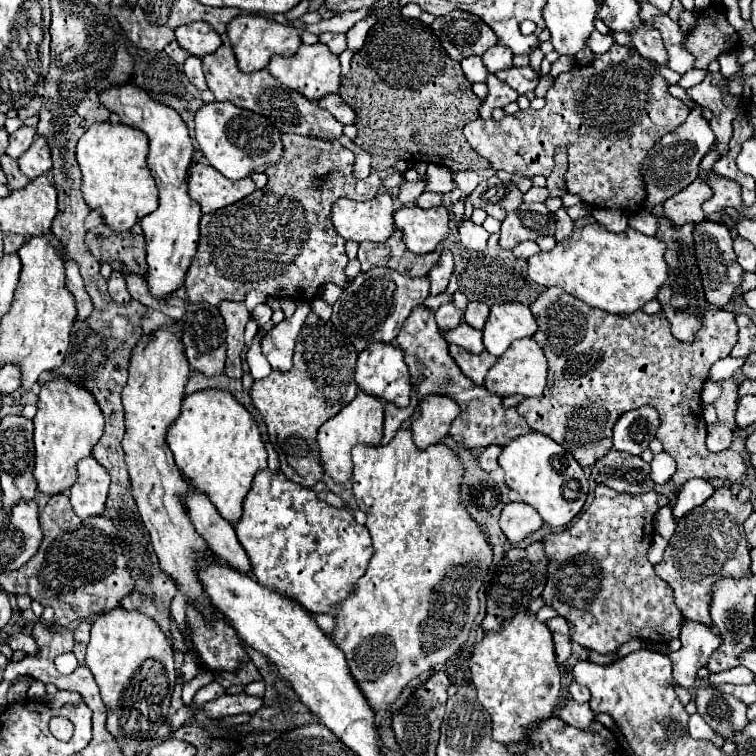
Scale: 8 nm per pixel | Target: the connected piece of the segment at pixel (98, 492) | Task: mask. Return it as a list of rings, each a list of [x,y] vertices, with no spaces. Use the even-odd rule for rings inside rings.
[[[94,457],[78,461],[78,479],[70,489],[70,503],[78,517],[88,519],[104,513],[110,477]]]

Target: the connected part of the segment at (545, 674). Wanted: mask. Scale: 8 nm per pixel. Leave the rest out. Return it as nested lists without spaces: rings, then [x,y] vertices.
[[[516,613],[516,617],[504,621],[500,631],[486,631],[484,639],[474,645],[474,653],[470,657],[470,673],[472,683],[478,691],[480,705],[492,717],[492,737],[498,743],[522,743],[524,729],[530,723],[548,719],[554,715],[558,701],[560,701],[560,669],[554,655],[552,633],[548,631],[546,623],[538,621],[534,613]]]

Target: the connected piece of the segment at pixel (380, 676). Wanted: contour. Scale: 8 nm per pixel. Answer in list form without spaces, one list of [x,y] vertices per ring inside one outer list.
[[[400,429],[384,447],[352,447],[352,493],[360,511],[366,513],[366,527],[374,553],[368,571],[358,579],[356,589],[336,605],[336,627],[332,641],[344,651],[354,681],[360,685],[374,713],[392,705],[402,689],[434,665],[446,663],[460,649],[478,615],[478,591],[494,575],[492,549],[486,535],[460,505],[462,461],[444,443],[424,451],[416,449],[412,433]]]

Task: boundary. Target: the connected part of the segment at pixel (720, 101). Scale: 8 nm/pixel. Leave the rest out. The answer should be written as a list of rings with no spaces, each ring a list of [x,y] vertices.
[[[706,73],[706,79],[696,87],[686,91],[698,105],[712,109],[714,117],[710,119],[710,127],[716,135],[712,149],[716,149],[718,157],[728,153],[728,141],[732,137],[732,119],[738,115],[738,97],[734,97],[728,89],[728,81],[722,73]]]

